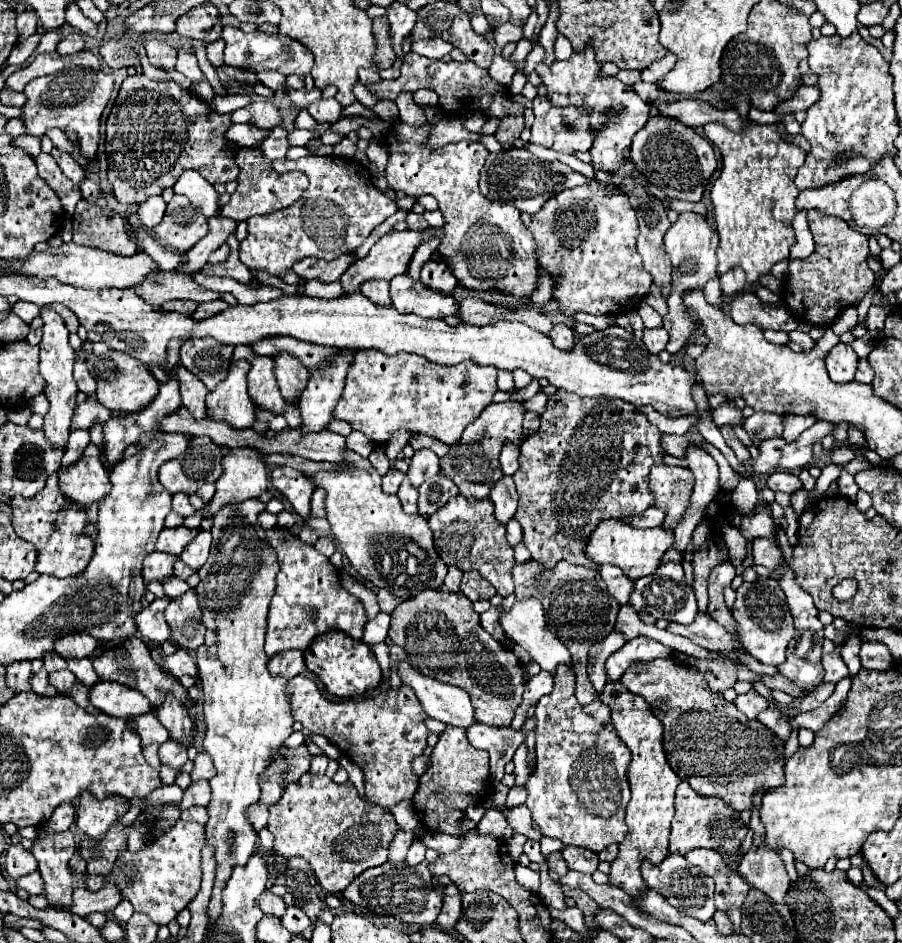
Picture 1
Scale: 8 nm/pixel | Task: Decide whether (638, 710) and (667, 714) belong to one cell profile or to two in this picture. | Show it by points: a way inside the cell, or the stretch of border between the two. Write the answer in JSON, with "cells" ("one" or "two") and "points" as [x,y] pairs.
{"cells":"two","points":[[620,682],[627,688],[627,691],[633,692],[635,695],[641,696],[646,700],[654,716],[662,723],[662,744],[666,754]]}

